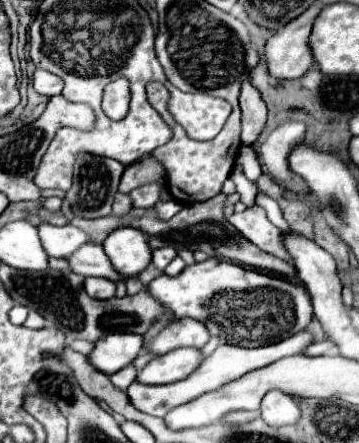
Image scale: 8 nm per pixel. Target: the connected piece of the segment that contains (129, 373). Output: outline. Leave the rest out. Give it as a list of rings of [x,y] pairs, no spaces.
[[[129,365],[129,367],[125,367],[123,371],[117,371],[115,375],[111,375],[111,383],[113,383],[117,389],[125,391],[125,389],[135,381],[135,377],[137,377],[137,369],[135,369],[133,365]]]

